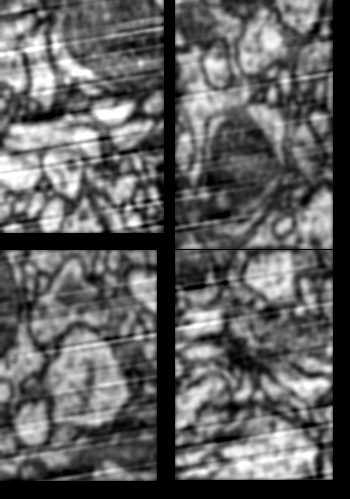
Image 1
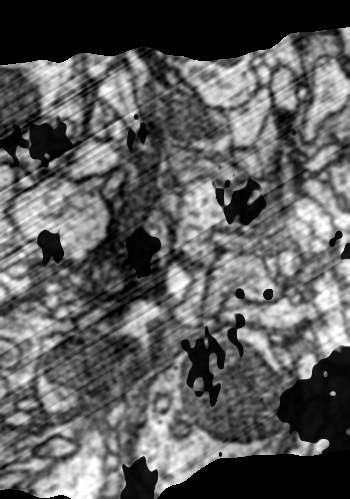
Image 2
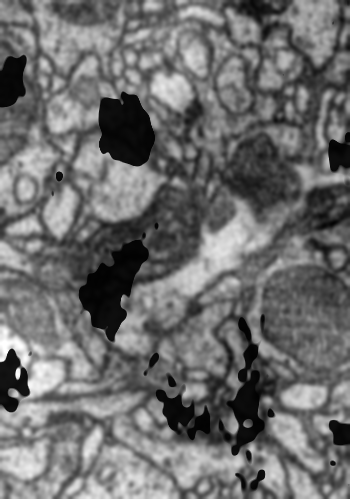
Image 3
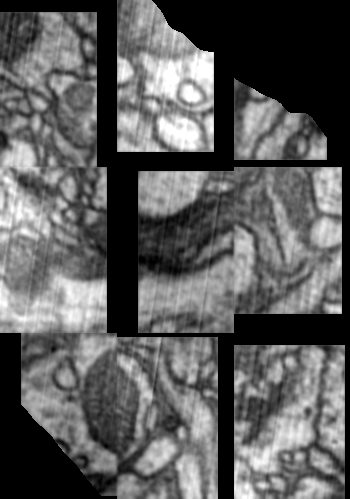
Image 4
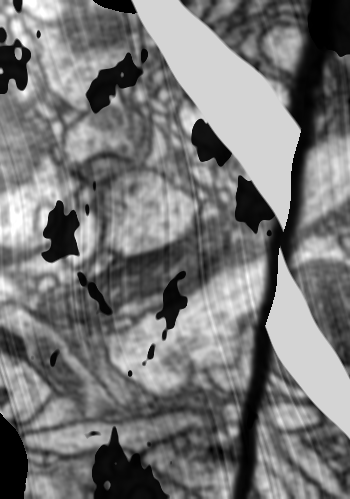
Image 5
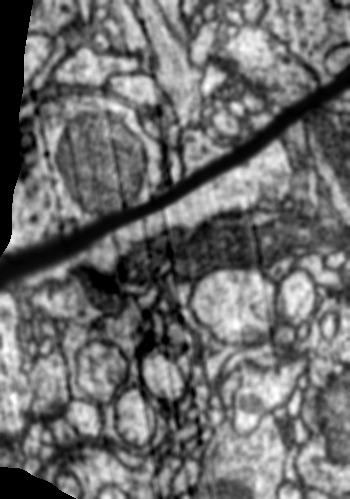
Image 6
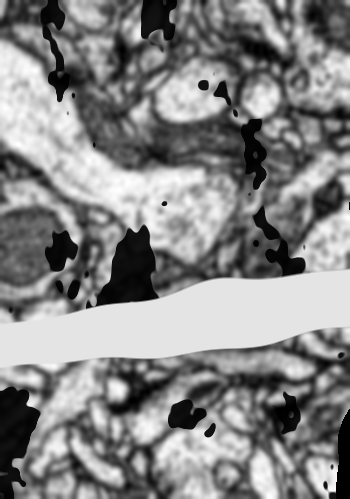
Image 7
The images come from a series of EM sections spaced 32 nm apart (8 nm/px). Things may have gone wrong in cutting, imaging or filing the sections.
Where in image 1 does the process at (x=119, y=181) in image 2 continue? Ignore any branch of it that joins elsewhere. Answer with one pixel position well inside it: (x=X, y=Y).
(x=62, y=436)

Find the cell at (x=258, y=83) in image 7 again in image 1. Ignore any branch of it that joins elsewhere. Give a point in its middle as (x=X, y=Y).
(x=32, y=426)

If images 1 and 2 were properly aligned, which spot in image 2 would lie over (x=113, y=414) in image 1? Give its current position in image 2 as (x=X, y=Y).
(x=97, y=236)

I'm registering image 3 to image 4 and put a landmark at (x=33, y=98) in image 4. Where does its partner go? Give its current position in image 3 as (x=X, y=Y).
(x=118, y=59)

